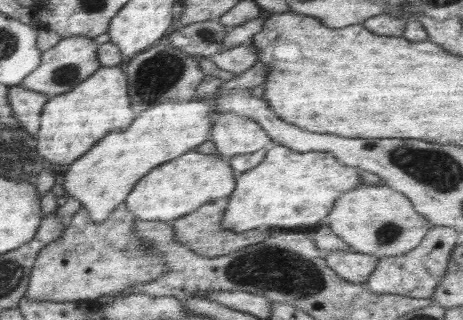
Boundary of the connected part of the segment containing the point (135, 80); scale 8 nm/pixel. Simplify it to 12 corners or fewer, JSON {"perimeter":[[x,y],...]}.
{"perimeter":[[172,45],[126,62],[139,114],[170,99],[189,101],[204,78],[200,59]]}

